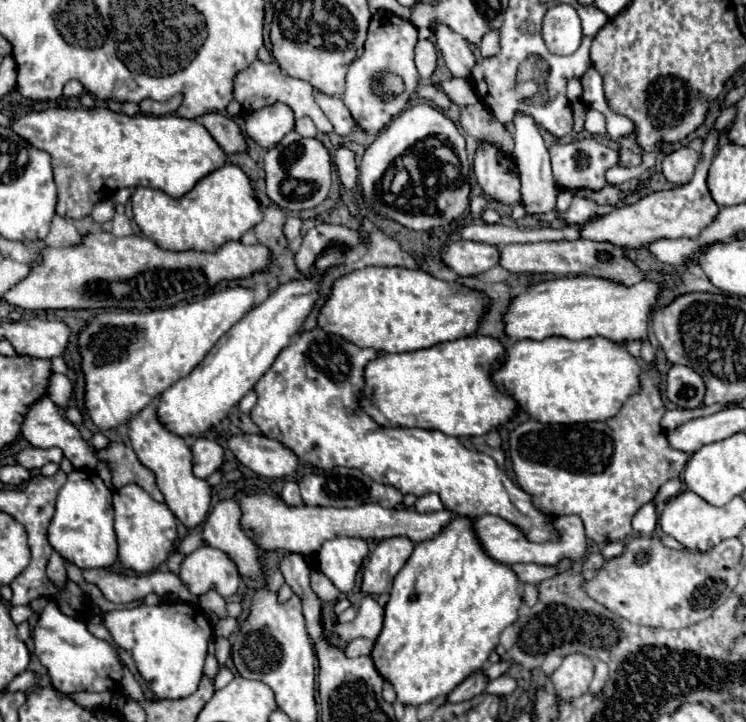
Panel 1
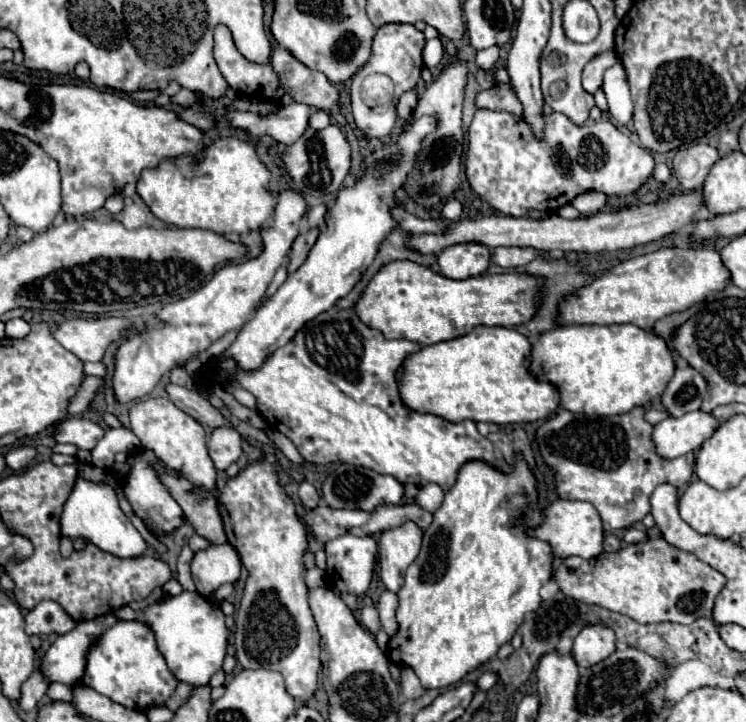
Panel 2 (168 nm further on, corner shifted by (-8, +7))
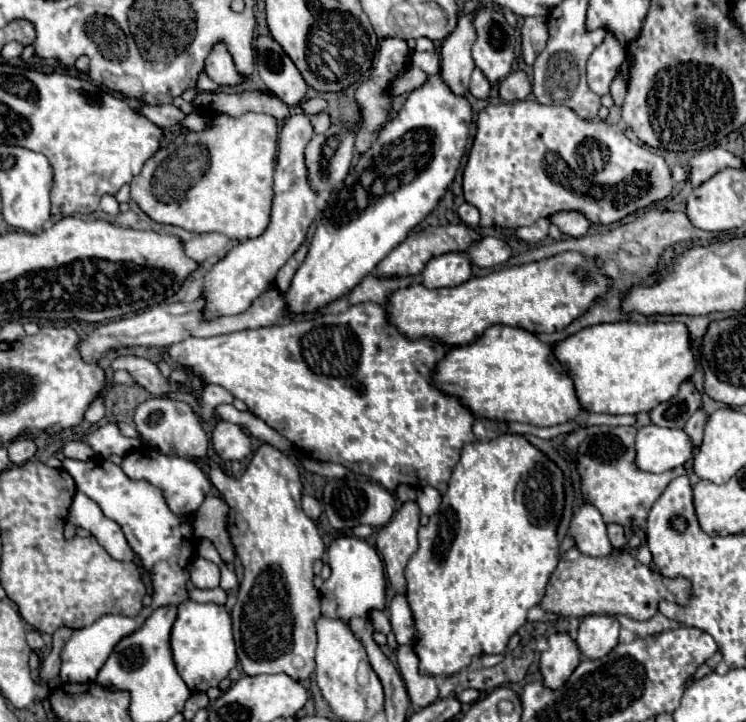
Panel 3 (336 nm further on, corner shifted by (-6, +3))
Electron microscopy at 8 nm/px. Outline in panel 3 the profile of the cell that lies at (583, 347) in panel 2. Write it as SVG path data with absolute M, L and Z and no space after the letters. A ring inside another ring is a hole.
M599 323L593 327L585 327L579 333L559 341L553 347L553 355L573 379L581 409L587 413L637 415L641 411L651 411L659 403L669 401L669 397L677 393L681 381L687 381L695 371L695 359L689 351L689 333L683 323Z

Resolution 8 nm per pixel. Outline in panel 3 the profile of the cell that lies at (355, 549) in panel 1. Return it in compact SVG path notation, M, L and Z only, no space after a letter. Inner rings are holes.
M343 535L329 545L327 555L331 577L321 587L321 613L325 617L349 621L351 617L367 617L371 609L385 609L385 571L375 547L363 539Z

